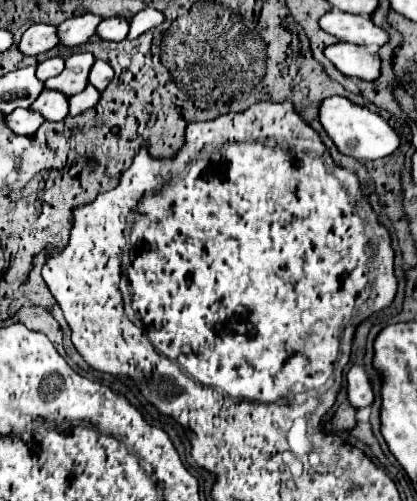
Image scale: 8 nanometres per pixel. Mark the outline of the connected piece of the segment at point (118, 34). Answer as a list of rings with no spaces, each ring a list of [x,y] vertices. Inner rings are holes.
[[[106,18],[96,28],[96,36],[100,40],[120,42],[126,38],[126,34],[128,34],[128,20],[126,18]]]

